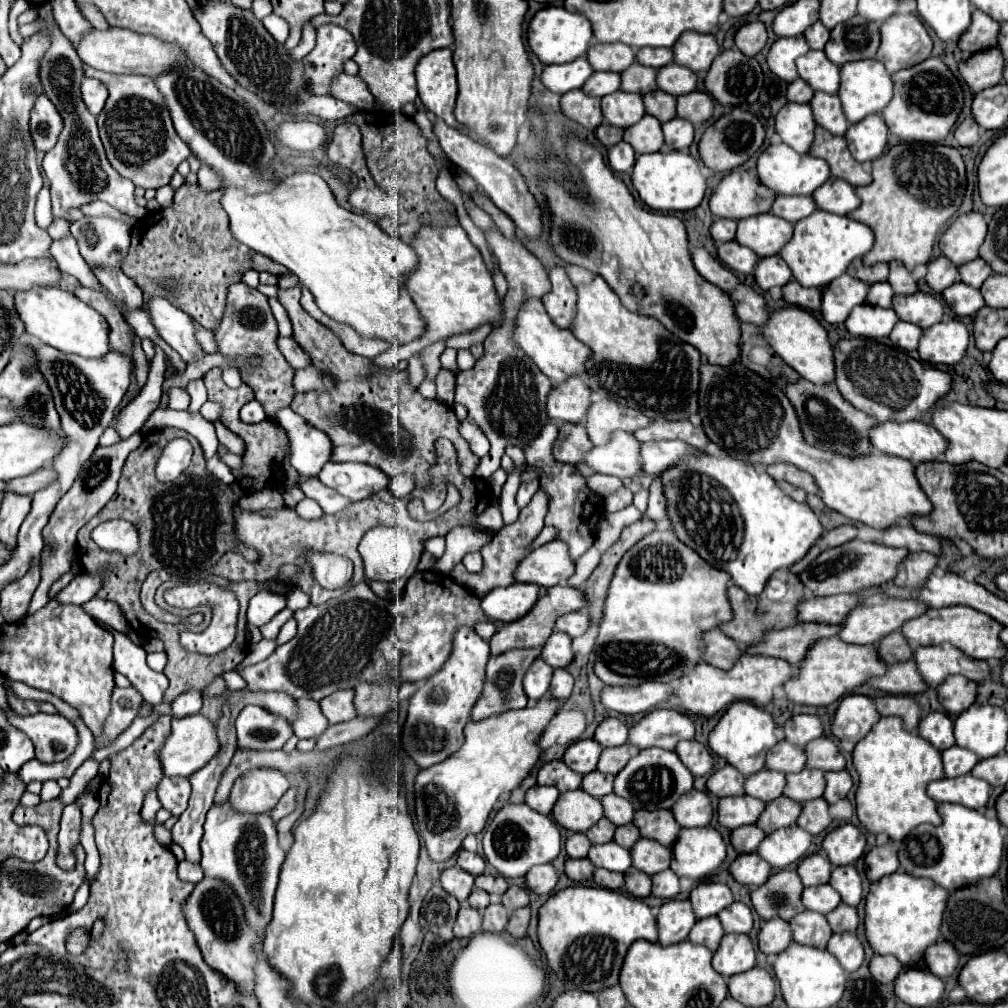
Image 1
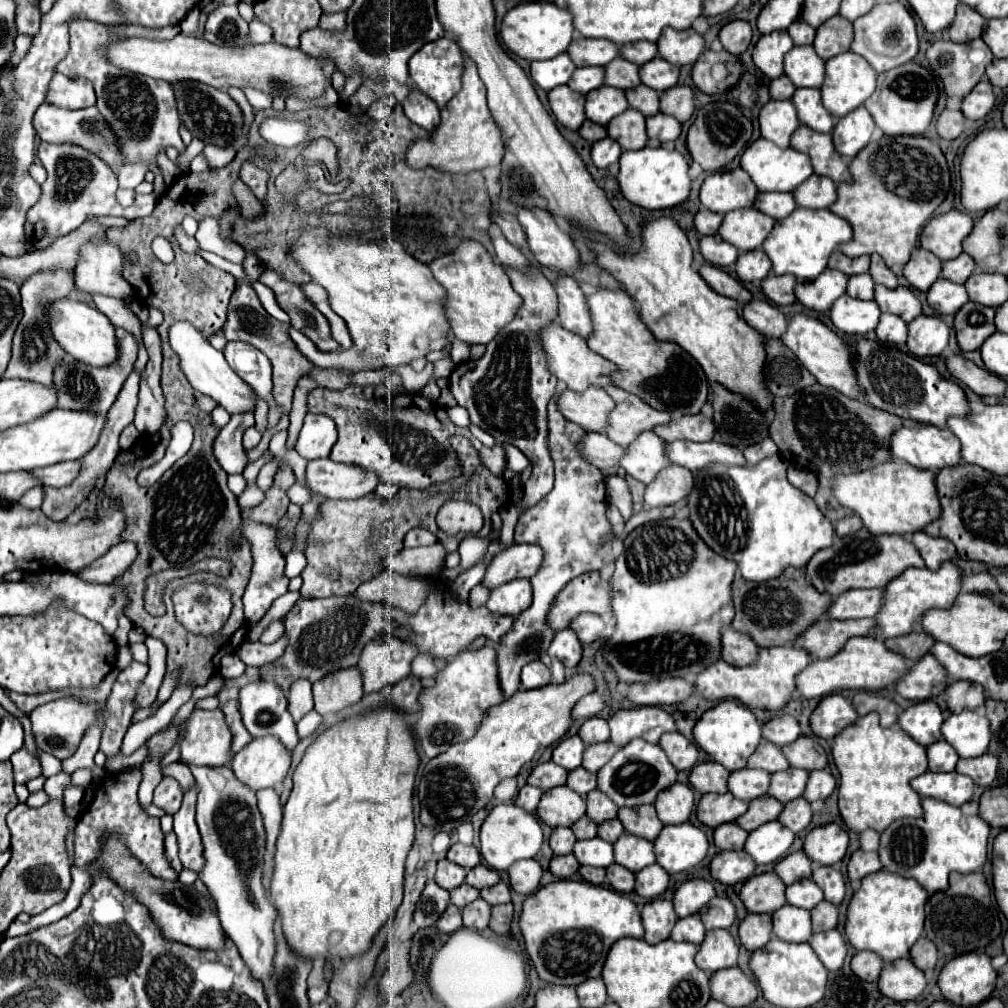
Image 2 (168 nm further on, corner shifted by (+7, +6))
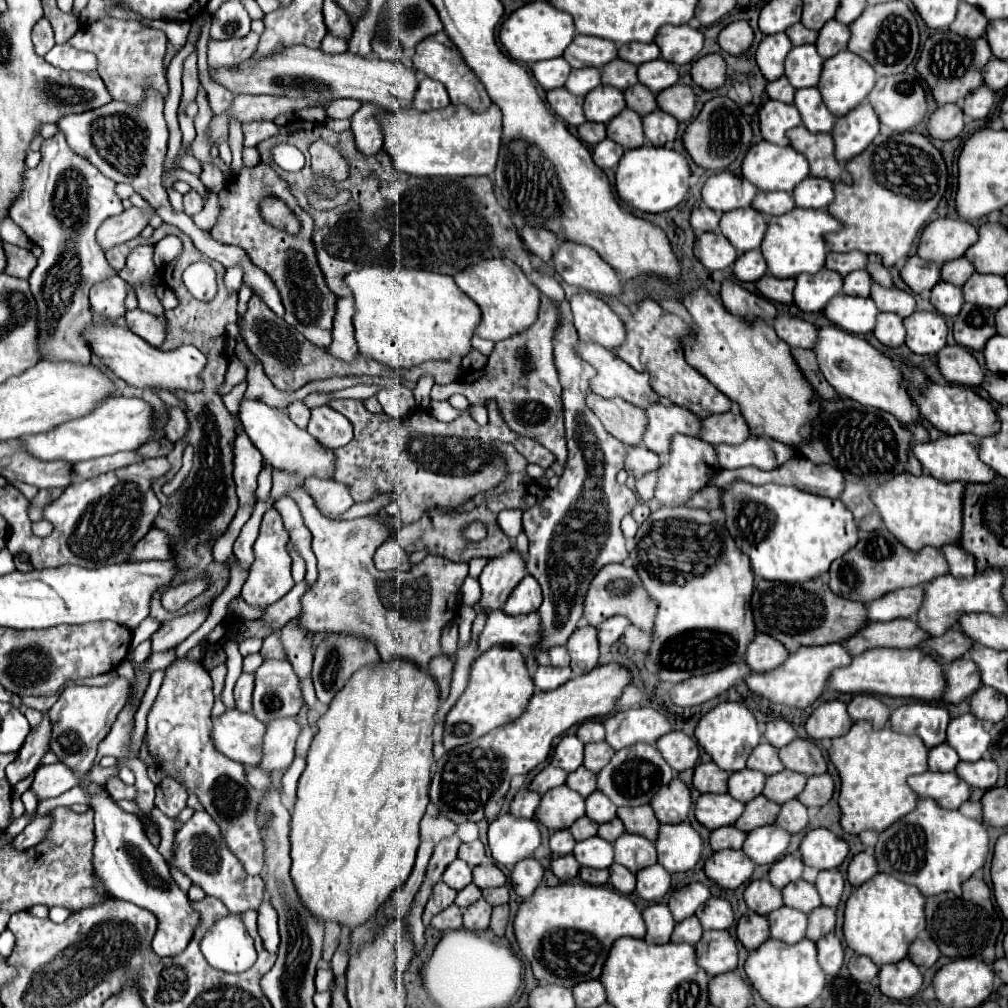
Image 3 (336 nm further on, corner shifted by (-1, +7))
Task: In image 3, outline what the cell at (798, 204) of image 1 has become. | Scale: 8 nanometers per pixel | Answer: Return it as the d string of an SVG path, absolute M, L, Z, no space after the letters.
M759 191L751 207L761 209L761 213L765 215L783 215L795 207L795 201L789 193L783 193L783 191L775 191L775 193Z

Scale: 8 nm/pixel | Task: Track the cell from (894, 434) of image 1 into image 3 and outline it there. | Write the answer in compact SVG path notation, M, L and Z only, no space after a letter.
M965 433L965 435L943 435L937 441L915 445L913 453L923 463L923 469L927 469L935 479L939 479L943 483L953 483L953 481L989 483L989 481L993 481L995 471L979 459L977 449L979 449L979 437Z

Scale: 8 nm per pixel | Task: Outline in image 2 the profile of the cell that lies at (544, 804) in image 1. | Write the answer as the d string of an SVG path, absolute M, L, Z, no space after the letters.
M525 784L525 786L519 790L519 796L517 796L515 804L521 806L521 808L525 808L525 810L529 810L529 812L535 812L537 806L539 806L541 796L543 796L541 788L535 788L535 786Z

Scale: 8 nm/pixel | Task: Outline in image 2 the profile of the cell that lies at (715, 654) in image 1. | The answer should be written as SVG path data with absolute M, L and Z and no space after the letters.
M723 628L721 658L733 666L747 666L757 658L757 644L733 628Z

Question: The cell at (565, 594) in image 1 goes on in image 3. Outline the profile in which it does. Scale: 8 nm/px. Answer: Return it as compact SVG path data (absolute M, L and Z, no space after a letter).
M611 563L605 565L597 577L593 579L587 595L585 595L585 619L591 625L599 625L601 621L615 617L615 615L623 615L627 617L633 625L637 625L639 629L653 633L653 621L657 615L657 603L649 597L649 593L645 593L645 587L641 585L641 579L637 577L637 571L633 567L627 567L623 563Z

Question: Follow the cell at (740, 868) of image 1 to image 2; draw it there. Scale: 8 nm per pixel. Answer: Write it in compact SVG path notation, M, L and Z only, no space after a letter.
M719 852L711 860L711 874L723 884L737 884L753 876L755 862L745 852Z

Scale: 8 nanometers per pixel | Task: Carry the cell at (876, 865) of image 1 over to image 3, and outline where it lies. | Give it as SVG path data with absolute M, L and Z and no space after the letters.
M867 851L855 855L849 863L849 869L847 869L847 881L853 885L853 887L859 887L863 885L867 879L871 879L875 873L877 873L877 863L875 863L875 857Z

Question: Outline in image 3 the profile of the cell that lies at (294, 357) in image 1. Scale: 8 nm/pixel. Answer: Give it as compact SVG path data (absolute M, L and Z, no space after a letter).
M363 267L345 277L345 283L355 297L355 339L359 351L389 367L415 367L427 361L449 361L469 355L471 337L481 321L481 311L473 301L455 285L449 275L421 271L421 269L389 269L389 267Z

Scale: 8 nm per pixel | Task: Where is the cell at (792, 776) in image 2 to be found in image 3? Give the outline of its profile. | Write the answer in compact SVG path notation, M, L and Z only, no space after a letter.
M781 771L781 773L775 773L771 777L767 777L765 781L765 789L763 789L763 795L775 803L785 803L785 801L791 801L797 797L797 793L801 793L801 789L805 787L805 781L807 777L801 775L801 773L795 773L795 771Z

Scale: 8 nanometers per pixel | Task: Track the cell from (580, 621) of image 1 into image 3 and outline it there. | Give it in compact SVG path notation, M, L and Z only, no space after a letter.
M617 615L617 617L611 617L607 621L603 621L599 625L599 643L601 645L613 645L621 635L623 631L629 627L629 619Z

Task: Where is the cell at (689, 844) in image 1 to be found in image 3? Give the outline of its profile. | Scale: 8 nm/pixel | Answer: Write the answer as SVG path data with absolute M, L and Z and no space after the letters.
M689 823L661 825L657 841L657 861L669 871L689 871L701 859L703 841Z

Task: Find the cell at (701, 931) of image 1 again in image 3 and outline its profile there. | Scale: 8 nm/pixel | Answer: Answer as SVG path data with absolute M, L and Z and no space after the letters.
M689 917L689 919L685 919L685 921L681 921L681 923L675 925L671 941L673 943L695 945L701 939L701 935L703 935L703 929L699 925L699 919L697 917Z

